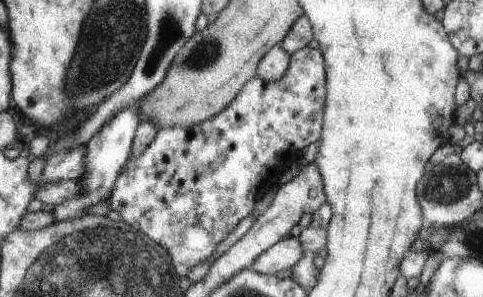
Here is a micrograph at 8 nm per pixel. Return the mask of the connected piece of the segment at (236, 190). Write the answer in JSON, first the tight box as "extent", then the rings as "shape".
{"extent":[108,46,326,276],"shape":[[[304,46],[294,53],[290,54],[290,62],[286,68],[285,74],[281,79],[274,81],[264,81],[255,75],[250,78],[245,85],[239,89],[237,96],[225,109],[218,112],[214,117],[208,118],[197,125],[189,128],[171,126],[164,129],[159,129],[149,146],[135,158],[129,156],[126,160],[126,165],[118,174],[117,180],[114,182],[114,188],[111,189],[110,197],[108,198],[111,210],[115,210],[121,215],[122,222],[129,226],[134,226],[137,230],[143,231],[147,238],[152,238],[156,243],[166,247],[170,251],[171,260],[174,262],[175,272],[179,276],[186,276],[188,270],[197,263],[204,261],[217,246],[217,242],[221,242],[221,238],[225,238],[239,224],[241,218],[245,218],[251,210],[255,200],[261,196],[261,192],[265,192],[273,180],[275,174],[284,170],[291,162],[297,160],[298,153],[305,146],[320,140],[322,136],[322,114],[326,104],[326,73],[325,59],[322,57],[322,51],[318,48],[309,48]]]}

